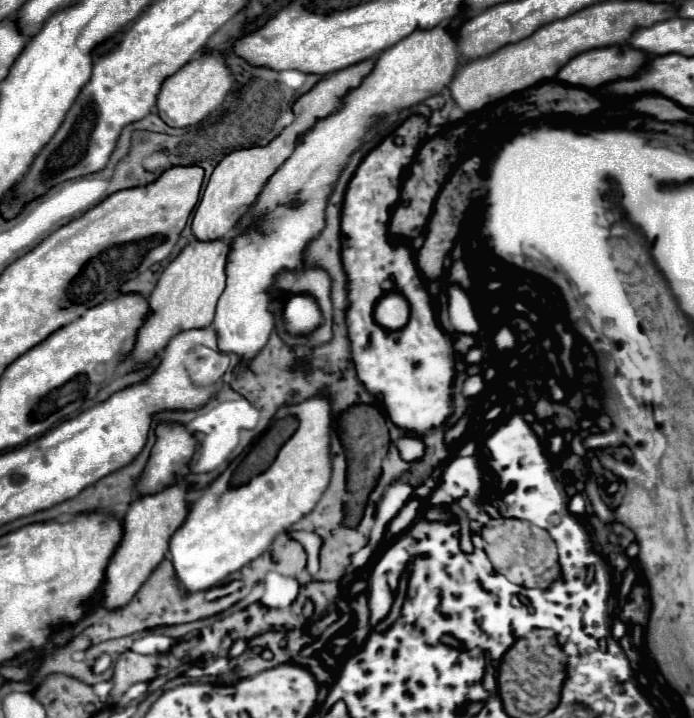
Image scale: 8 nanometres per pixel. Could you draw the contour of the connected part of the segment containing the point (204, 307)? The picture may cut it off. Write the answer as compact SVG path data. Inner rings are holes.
M191 240L181 250L181 254L175 260L171 260L171 264L163 270L155 290L149 296L149 306L153 314L139 330L135 350L131 352L129 358L129 364L133 368L141 368L147 360L159 356L175 334L191 328L207 328L213 324L215 306L227 282L227 272L225 272L227 258L229 258L229 240L215 240L215 242Z

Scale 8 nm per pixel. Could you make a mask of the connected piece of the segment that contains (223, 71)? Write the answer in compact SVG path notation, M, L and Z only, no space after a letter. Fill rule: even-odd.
M213 54L199 56L197 60L191 60L187 66L183 66L179 72L175 72L173 76L169 76L163 82L161 92L157 96L157 112L169 126L181 128L181 126L197 124L209 112L213 112L215 108L221 106L223 98L231 90L231 84L233 84L233 80L221 58L215 58Z

